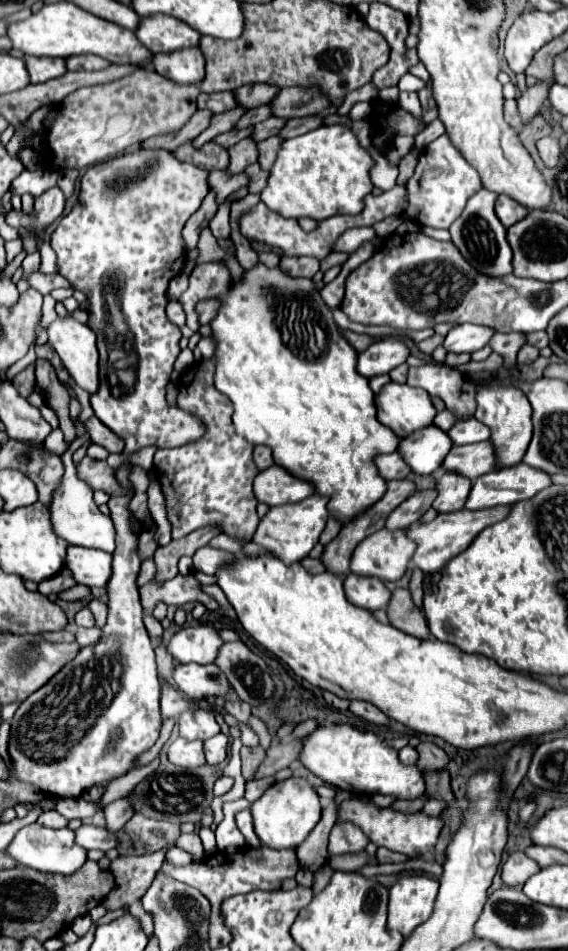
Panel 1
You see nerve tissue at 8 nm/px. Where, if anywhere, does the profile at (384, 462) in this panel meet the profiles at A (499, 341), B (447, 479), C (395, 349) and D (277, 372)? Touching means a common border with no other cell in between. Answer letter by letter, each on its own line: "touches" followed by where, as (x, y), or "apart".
A: apart
B: apart
C: apart
D: touches (377, 467)

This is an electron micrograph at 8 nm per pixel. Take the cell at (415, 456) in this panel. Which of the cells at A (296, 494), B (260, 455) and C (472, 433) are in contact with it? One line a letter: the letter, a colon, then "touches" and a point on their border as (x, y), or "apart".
A: apart
B: apart
C: touches (450, 438)

